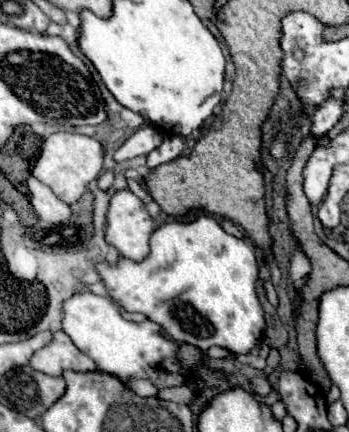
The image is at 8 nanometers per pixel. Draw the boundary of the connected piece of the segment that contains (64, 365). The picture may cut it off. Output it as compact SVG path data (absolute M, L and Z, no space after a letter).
M61 330L53 332L53 338L49 344L33 352L29 366L49 376L61 376L63 370L89 372L97 368L97 364L87 354L79 352L77 346L69 340L69 336Z

